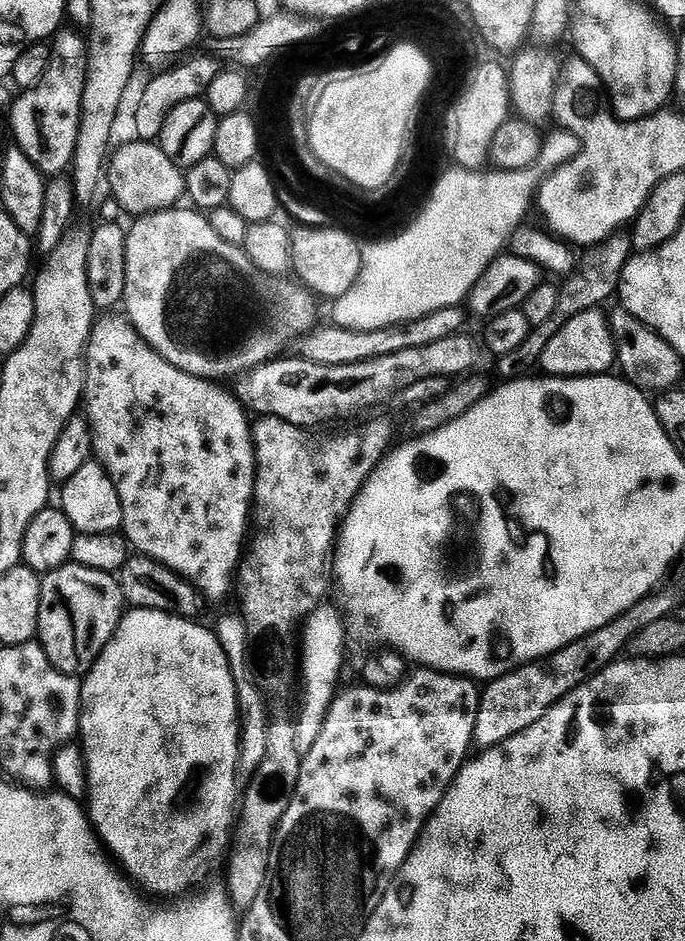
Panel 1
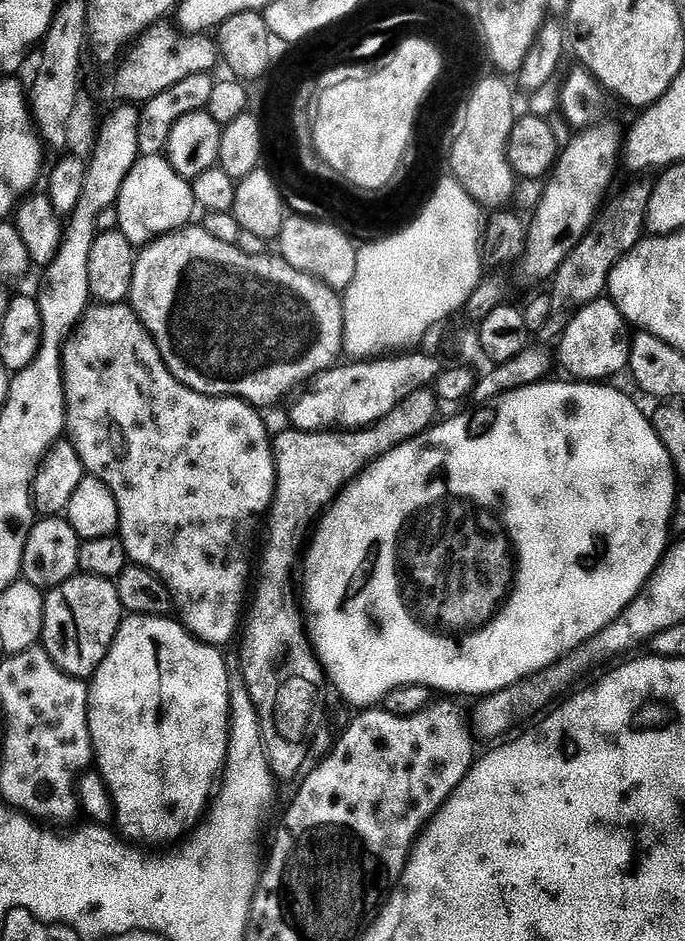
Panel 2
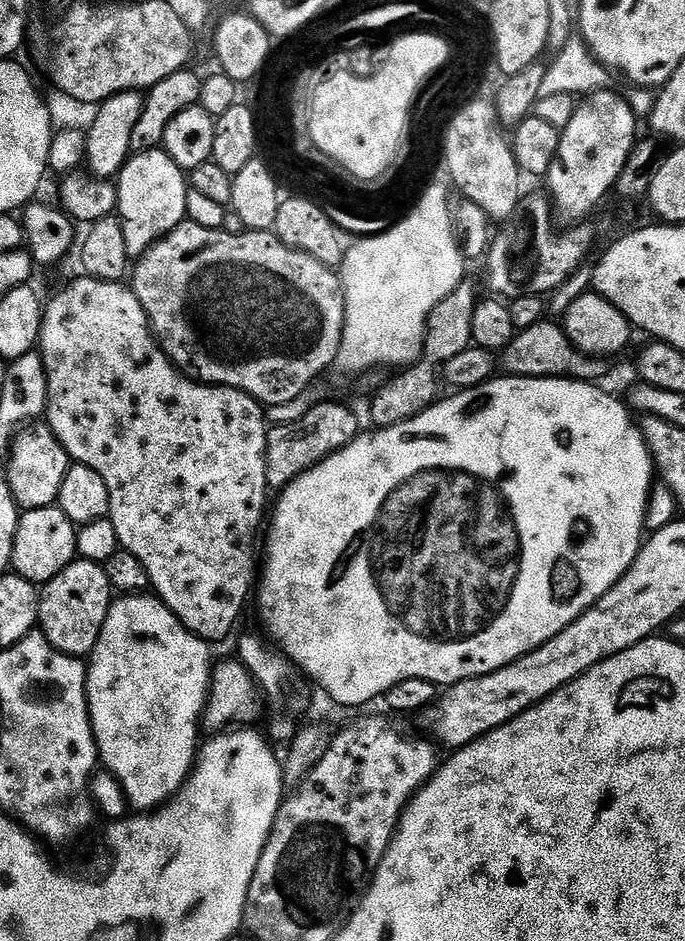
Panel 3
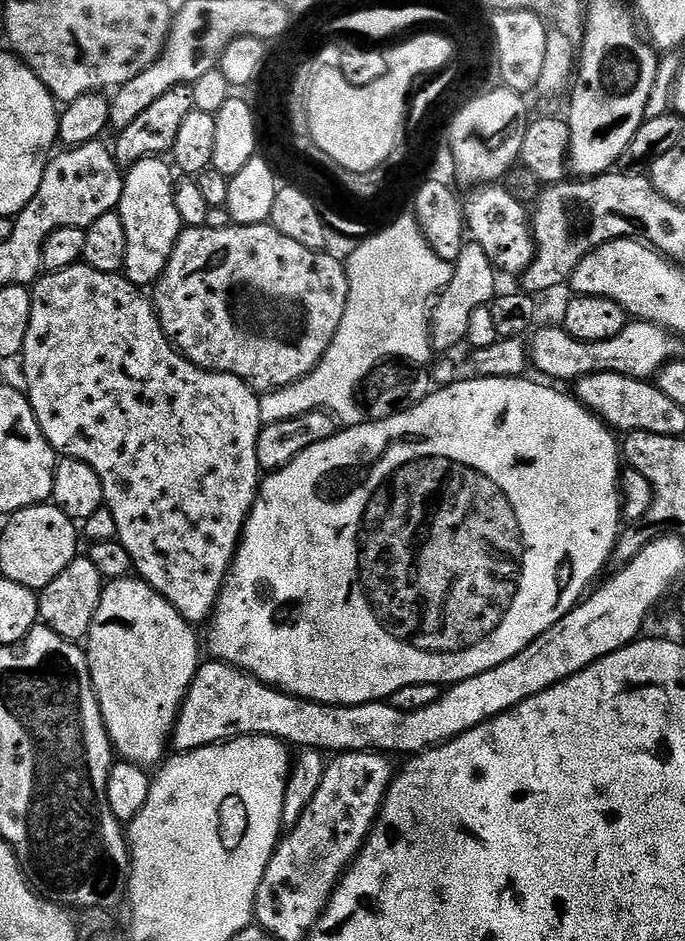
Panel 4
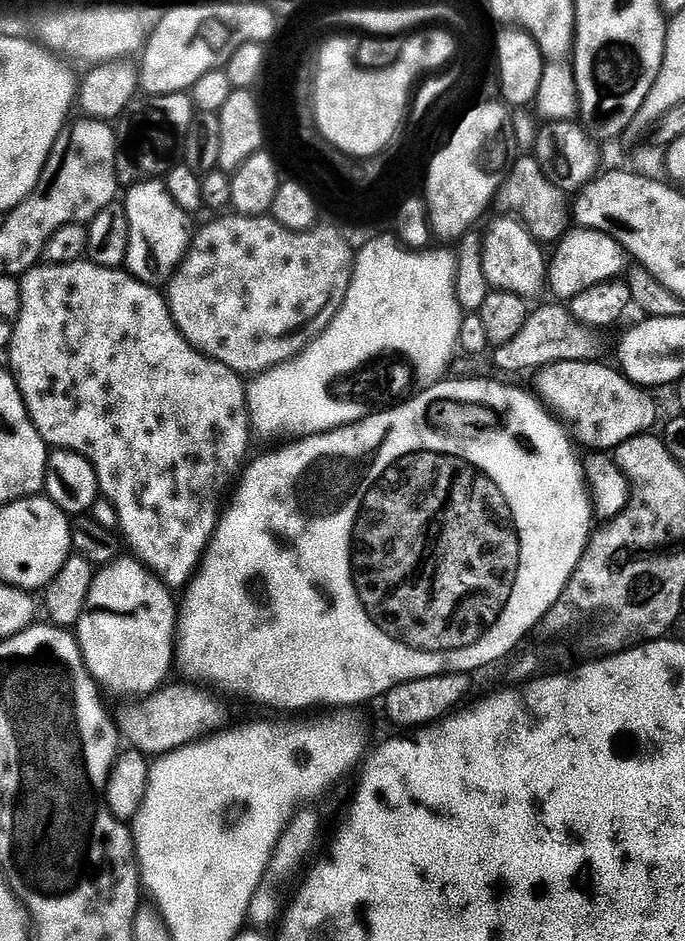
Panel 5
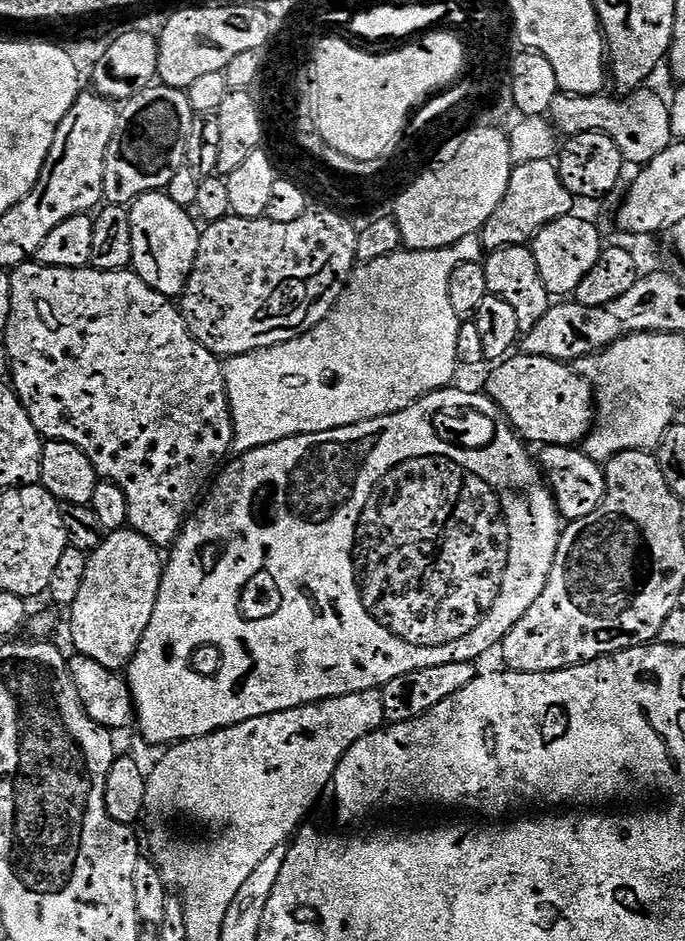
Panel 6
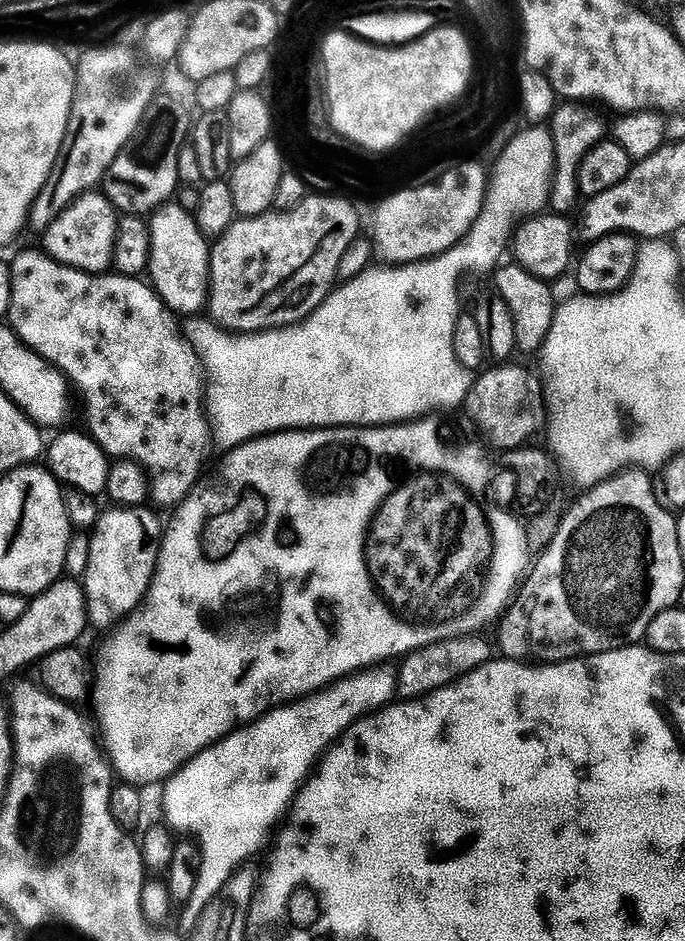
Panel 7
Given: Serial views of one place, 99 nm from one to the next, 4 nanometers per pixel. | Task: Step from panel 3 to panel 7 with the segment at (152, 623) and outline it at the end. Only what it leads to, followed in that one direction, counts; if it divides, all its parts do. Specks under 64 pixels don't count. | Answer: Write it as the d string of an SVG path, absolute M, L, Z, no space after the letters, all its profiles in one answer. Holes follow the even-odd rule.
M113 507L110 511L101 511L100 521L96 523L96 527L90 533L90 562L86 566L84 575L82 577L82 587L84 590L84 602L88 609L88 623L93 629L95 628L108 628L112 630L117 627L125 618L132 615L141 604L144 603L144 595L148 592L148 587L152 584L152 579L156 573L156 563L160 557L160 542L162 539L162 524L159 524L150 513L144 512L143 507Z

